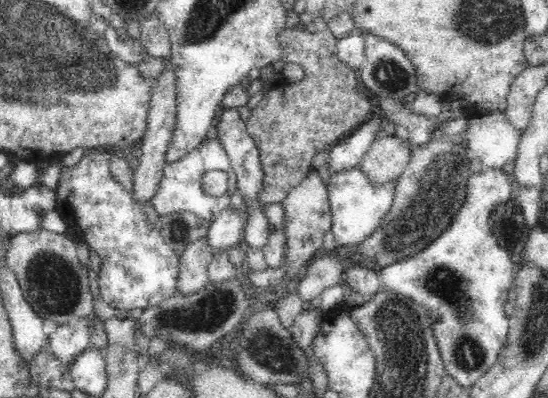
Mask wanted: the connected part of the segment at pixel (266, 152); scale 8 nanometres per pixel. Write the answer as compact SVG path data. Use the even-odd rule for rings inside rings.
M281 27L278 35L282 59L300 65L305 71L305 78L298 83L280 82L272 86L246 121L246 131L259 149L261 166L263 166L263 189L259 191L259 202L282 203L287 194L299 185L311 171L311 161L319 152L331 149L351 131L366 122L376 113L373 101L358 93L359 73L345 65L337 56L338 39L326 28L320 32L310 33L303 28L287 29Z

